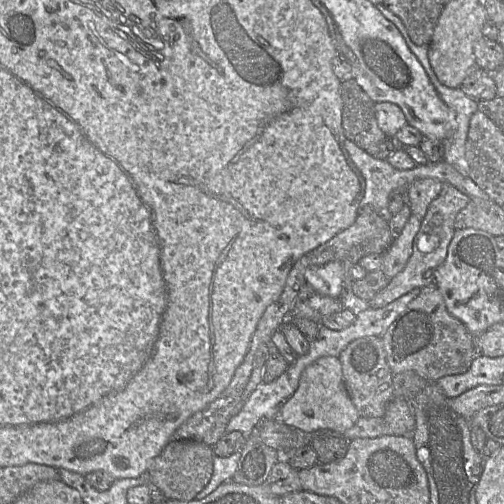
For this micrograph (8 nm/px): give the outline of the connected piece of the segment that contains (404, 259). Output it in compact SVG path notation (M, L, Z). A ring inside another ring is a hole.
M412 214L401 234L383 254L382 271L388 278L393 278L405 268L413 253L413 242L421 222L421 219Z

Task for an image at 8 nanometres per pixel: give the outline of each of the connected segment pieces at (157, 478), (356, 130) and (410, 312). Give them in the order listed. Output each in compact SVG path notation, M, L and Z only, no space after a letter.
M171 441L148 466L145 477L160 489L166 499L192 501L209 483L213 474L212 447L198 441Z
M354 80L340 84L342 99L342 127L345 137L372 157L387 161L399 149L404 150L395 137L386 135L379 127L375 102Z
M435 283L421 288L419 295L389 326L382 339L386 359L394 375L405 371L414 371L429 382L436 382L447 375L465 373L477 356L474 335L460 320L449 313L442 293Z

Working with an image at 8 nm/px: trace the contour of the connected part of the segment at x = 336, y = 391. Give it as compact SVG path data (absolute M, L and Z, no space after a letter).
M334 356L318 358L305 368L298 389L283 403L279 413L281 422L307 433L331 430L342 434L354 426L359 417L344 383L341 362Z

